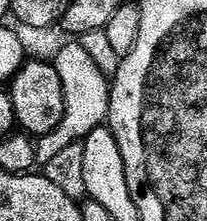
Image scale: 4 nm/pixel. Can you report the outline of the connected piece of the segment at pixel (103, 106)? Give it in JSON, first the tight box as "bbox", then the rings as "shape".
{"bbox":[36,29,122,167],"shape":[[[104,29],[80,34],[79,41],[81,45],[70,43],[65,46],[55,60],[59,79],[63,82],[63,120],[59,122],[59,127],[55,127],[55,131],[36,138],[37,163],[41,167],[71,144],[84,142],[91,131],[102,128],[109,119],[111,81],[107,75],[117,72],[122,57],[115,55],[115,47],[108,41]]]}

